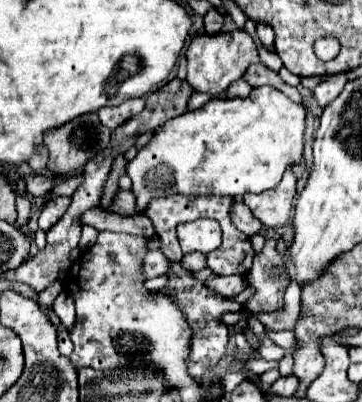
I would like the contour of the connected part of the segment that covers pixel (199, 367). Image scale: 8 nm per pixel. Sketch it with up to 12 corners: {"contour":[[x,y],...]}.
{"contour":[[181,263],[169,285],[189,325],[189,373],[203,377],[227,353],[221,317],[241,305],[221,297]]}

